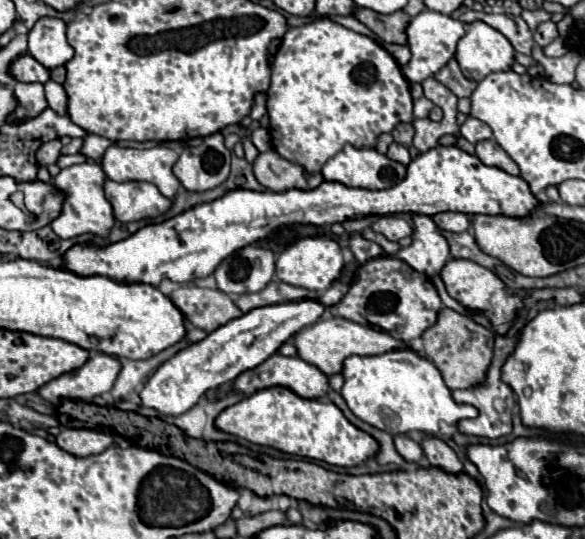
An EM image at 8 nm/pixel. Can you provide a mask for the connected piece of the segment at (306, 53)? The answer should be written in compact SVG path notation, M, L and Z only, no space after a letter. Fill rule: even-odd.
M331 19L311 21L285 33L273 61L267 109L273 149L281 157L311 173L319 173L327 159L339 153L345 143L353 143L355 147L375 147L375 141L383 131L391 133L397 123L413 121L409 83L403 77L397 61L373 39L359 35Z

